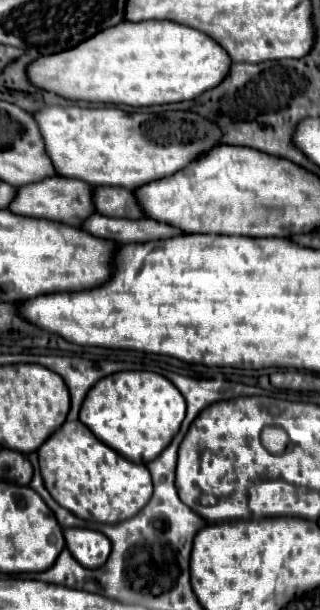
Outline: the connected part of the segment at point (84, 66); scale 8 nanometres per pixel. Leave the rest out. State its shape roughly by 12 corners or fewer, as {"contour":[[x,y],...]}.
{"contour":[[171,20],[121,22],[29,80],[153,106],[217,88],[233,60]]}

